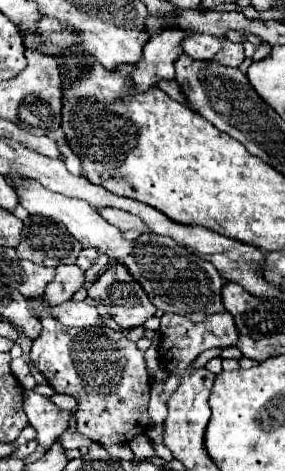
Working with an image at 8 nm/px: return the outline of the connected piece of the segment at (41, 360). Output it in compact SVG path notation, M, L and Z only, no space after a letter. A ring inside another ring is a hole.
M40 308L40 322L44 328L32 344L30 362L56 392L76 398L76 432L106 446L126 444L134 436L144 434L150 426L150 376L144 352L140 352L124 332L108 326L96 326L90 330L66 328L44 314L44 308Z

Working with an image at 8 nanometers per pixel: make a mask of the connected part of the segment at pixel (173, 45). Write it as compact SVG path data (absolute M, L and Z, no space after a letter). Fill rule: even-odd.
M162 26L162 30L152 36L144 46L144 60L136 64L134 72L130 74L130 82L134 84L134 92L148 92L150 86L158 86L160 80L174 80L174 60L182 54L182 38L186 38L186 30L178 30L178 26Z

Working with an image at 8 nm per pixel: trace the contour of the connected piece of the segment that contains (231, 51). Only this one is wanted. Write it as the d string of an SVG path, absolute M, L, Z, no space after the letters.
M222 38L222 50L214 56L214 62L220 62L224 66L240 66L244 60L244 48L242 44L234 44L228 38Z

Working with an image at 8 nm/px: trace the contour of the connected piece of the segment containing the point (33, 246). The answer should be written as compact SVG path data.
M28 216L22 228L22 242L16 246L16 254L22 260L30 260L42 266L74 264L82 244L60 224L42 216Z

